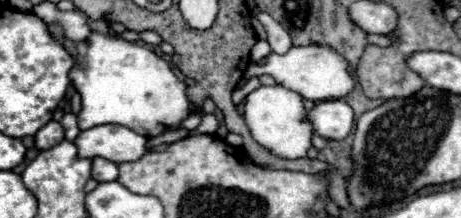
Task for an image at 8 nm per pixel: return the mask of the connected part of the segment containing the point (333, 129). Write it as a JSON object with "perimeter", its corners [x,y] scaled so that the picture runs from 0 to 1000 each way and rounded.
{"perimeter":[[[748,459],[692,468],[670,514],[670,550],[679,560],[683,615],[709,642],[744,642],[770,578],[766,495]]]}

